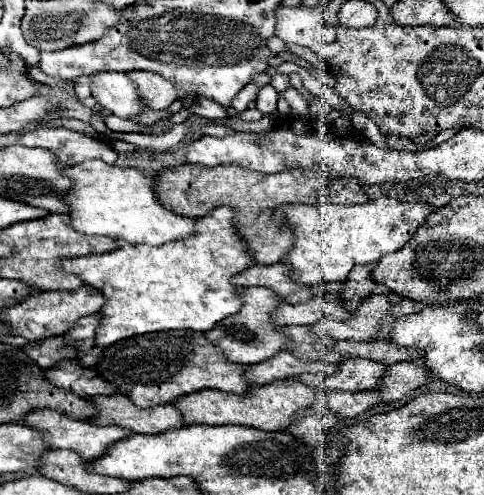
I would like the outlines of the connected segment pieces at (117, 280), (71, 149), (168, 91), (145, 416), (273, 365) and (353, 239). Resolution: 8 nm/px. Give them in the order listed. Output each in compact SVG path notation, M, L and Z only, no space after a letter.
M217 207L211 215L197 219L197 233L185 237L183 241L171 241L167 245L125 245L111 253L101 255L83 255L73 259L63 259L61 269L81 277L85 283L97 287L107 303L101 309L103 323L97 331L97 345L109 347L121 339L145 335L151 331L169 331L169 329L191 329L191 331L209 331L215 323L223 321L229 315L239 313L241 293L231 279L255 265L253 253L245 239L239 235L239 229L233 221L231 207Z
M37 127L19 137L25 147L45 147L57 155L57 161L65 167L79 165L87 159L101 159L109 165L117 161L117 151L111 143L89 137L67 127Z
M131 71L129 77L137 83L141 99L151 109L167 109L177 99L177 89L171 81L159 77L151 71Z
M121 393L109 397L103 395L91 397L91 401L99 409L99 415L91 419L97 425L119 425L131 429L133 433L147 433L147 435L165 433L169 429L179 429L185 425L183 415L173 405L157 405L151 409L141 409Z
M287 351L247 367L247 375L245 379L251 381L251 385L269 385L273 381L279 379L291 379L291 377L299 377L303 373L321 373L321 375L333 375L337 373L339 367L337 365L329 365L329 363L319 363L319 361L303 361Z
M381 197L355 205L283 205L275 209L275 215L289 223L297 235L293 249L285 257L293 267L293 279L315 285L323 281L345 281L353 265L375 265L383 255L401 249L433 211L435 207L431 203L403 203Z

